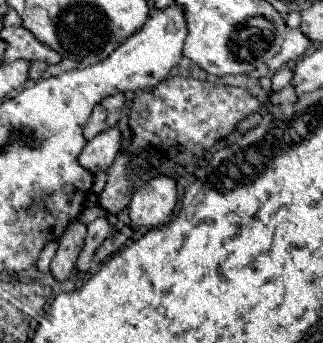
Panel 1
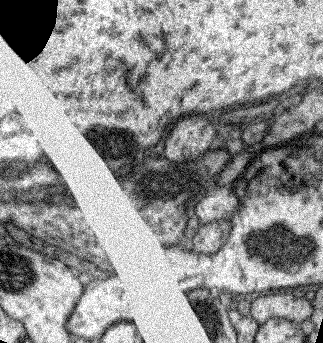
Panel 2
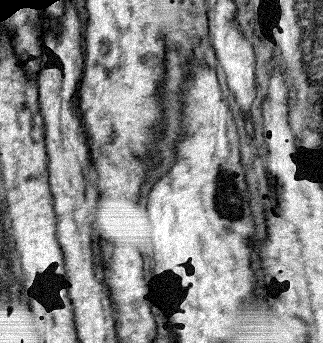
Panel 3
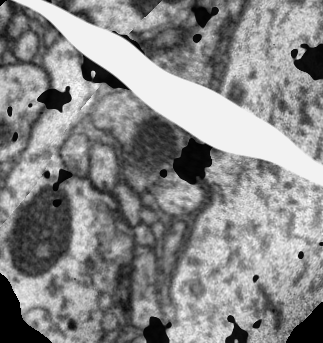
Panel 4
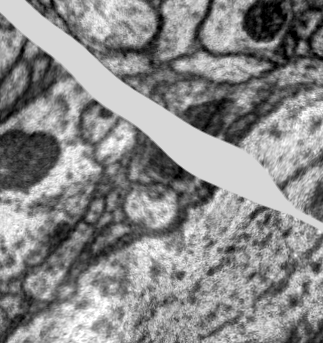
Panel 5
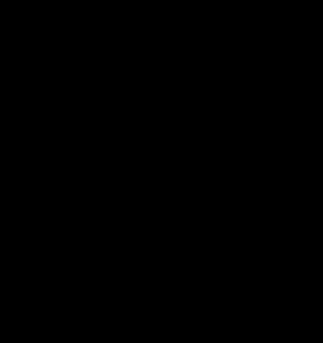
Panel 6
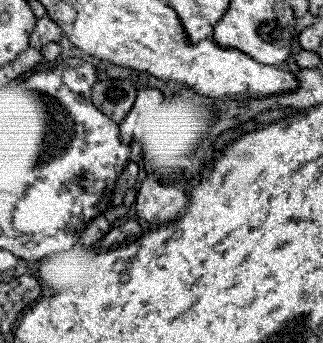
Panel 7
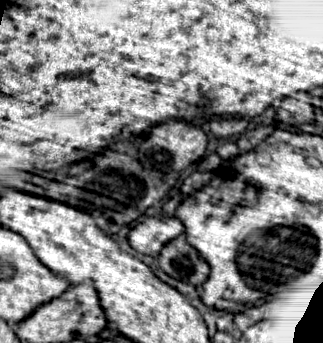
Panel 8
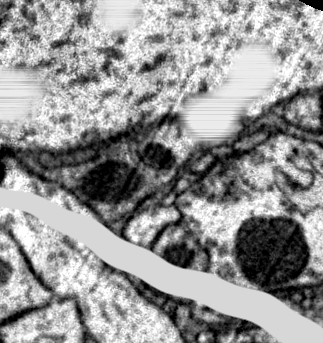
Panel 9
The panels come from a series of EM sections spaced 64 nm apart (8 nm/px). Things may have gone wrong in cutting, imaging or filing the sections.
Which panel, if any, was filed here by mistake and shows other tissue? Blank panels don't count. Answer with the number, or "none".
3

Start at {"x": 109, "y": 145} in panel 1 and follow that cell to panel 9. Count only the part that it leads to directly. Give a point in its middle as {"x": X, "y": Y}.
{"x": 141, "y": 229}

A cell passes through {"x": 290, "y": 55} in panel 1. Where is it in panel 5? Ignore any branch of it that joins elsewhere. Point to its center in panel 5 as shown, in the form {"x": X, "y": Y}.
{"x": 304, "y": 25}

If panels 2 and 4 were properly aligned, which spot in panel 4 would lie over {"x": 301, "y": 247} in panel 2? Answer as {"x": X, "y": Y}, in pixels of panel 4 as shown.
{"x": 33, "y": 258}

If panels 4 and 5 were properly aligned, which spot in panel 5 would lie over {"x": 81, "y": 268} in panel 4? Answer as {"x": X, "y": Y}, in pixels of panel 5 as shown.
{"x": 22, "y": 205}

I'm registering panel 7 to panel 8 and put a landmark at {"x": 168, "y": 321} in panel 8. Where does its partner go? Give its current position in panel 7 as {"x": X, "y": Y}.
{"x": 112, "y": 28}

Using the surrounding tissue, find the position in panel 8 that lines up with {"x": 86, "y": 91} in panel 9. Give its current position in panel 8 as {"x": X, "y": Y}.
{"x": 77, "y": 106}

